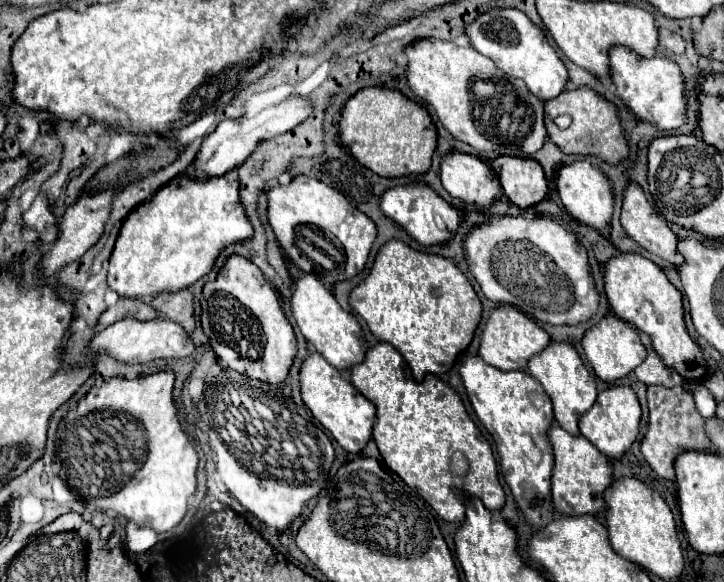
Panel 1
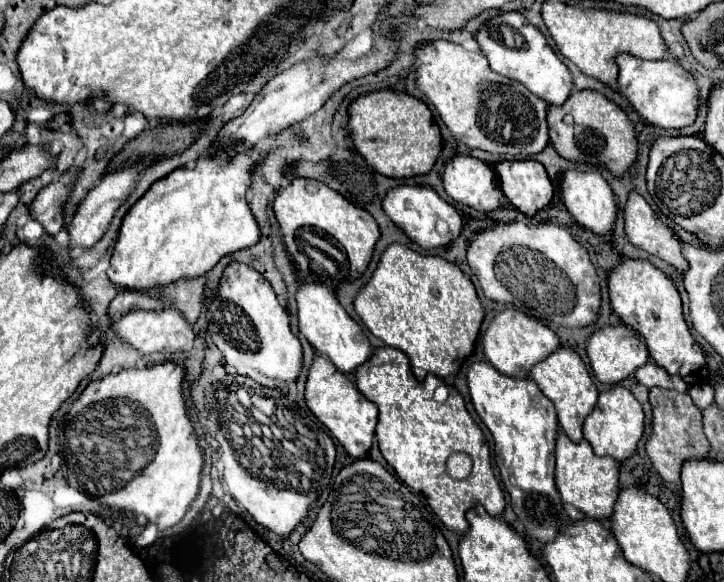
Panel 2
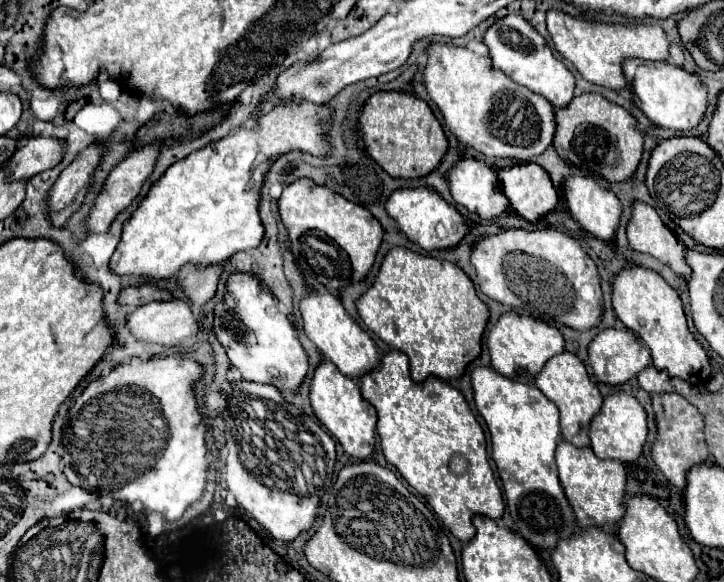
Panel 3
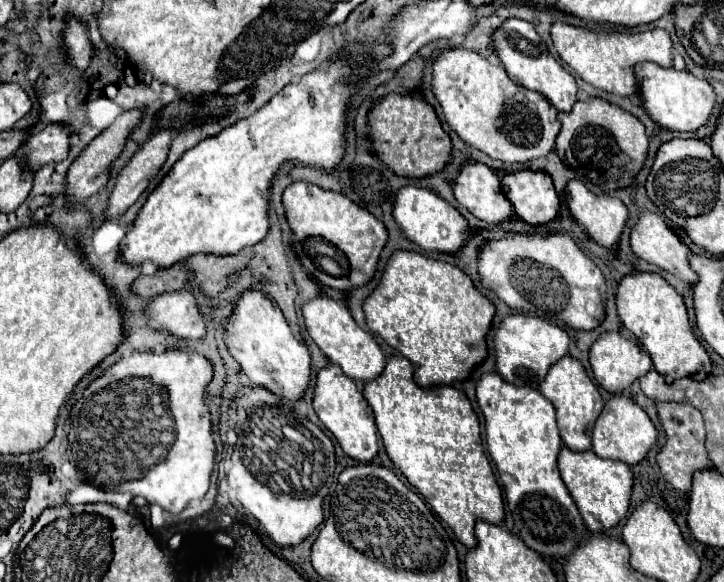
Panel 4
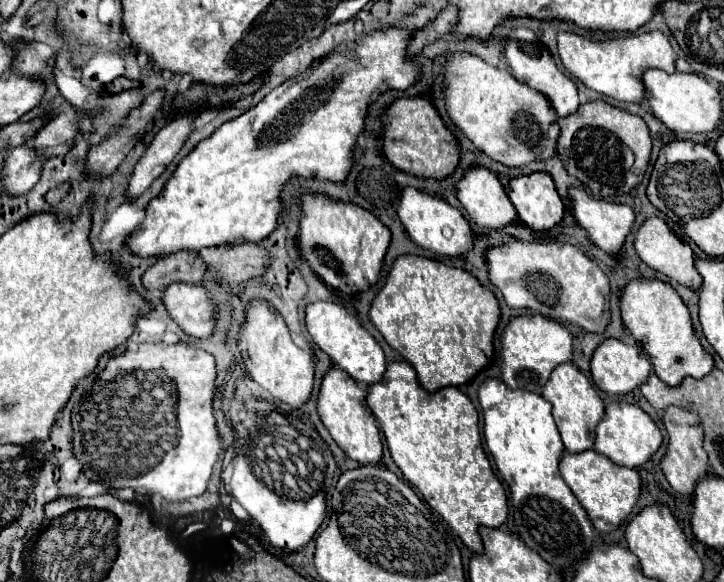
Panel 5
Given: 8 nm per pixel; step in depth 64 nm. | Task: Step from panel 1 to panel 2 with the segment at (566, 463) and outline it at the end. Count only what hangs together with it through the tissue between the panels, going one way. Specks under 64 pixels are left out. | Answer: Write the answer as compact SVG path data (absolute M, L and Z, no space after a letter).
M558 430L556 436L556 488L564 504L564 512L572 520L584 518L610 518L614 500L618 496L618 462L614 458L596 456L592 446L582 442L572 442L568 436Z

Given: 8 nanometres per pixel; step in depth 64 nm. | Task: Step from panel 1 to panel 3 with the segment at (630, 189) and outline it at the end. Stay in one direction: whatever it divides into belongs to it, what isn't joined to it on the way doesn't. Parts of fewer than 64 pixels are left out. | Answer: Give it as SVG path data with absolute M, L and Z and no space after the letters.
M634 202L626 232L634 250L658 258L680 276L690 276L692 270L684 260L684 244L680 244L678 238L664 226L662 218L652 206Z

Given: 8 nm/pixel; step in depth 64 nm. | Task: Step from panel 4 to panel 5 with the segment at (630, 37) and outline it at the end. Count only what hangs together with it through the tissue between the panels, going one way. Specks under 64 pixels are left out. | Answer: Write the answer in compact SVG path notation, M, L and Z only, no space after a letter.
M660 30L624 36L624 38L608 38L608 40L592 40L574 32L558 32L556 42L558 42L560 60L572 76L582 80L588 88L622 102L644 100L642 72L646 68L660 68L664 72L674 72L676 58L668 36Z

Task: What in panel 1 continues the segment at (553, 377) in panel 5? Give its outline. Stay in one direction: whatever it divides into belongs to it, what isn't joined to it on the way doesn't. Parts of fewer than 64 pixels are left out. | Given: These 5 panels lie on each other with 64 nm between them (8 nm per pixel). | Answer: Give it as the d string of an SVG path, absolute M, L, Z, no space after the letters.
M552 340L540 354L532 356L528 360L528 372L534 376L546 390L546 394L552 400L554 406L554 418L556 422L570 434L580 434L578 432L578 416L588 410L594 400L596 400L596 380L590 376L586 370L582 358L574 350L570 342L556 342Z

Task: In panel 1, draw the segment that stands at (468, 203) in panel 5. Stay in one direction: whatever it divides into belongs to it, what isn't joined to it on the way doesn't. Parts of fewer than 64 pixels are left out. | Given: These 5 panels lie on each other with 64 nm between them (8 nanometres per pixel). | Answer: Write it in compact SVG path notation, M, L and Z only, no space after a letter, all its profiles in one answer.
M464 152L444 156L440 162L440 180L450 196L484 208L502 192L500 182L492 180L492 170L480 158Z

